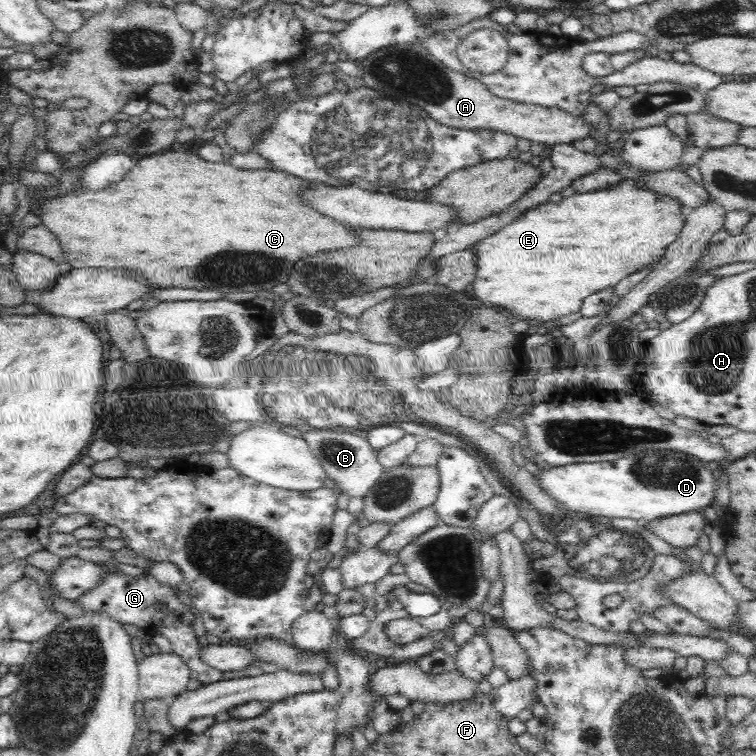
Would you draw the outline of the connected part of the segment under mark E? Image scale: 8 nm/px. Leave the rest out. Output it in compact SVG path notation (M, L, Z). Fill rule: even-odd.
M626 177L618 184L606 187L605 189L575 193L572 196L562 198L557 203L546 201L538 206L530 207L530 210L526 210L524 214L520 214L512 224L504 226L502 230L498 230L498 232L480 239L475 244L475 266L477 266L477 273L474 275L472 282L472 299L477 299L478 302L486 305L495 306L499 310L500 308L507 308L510 312L509 316L510 314L514 314L513 317L530 320L533 324L541 324L548 322L548 320L556 320L560 316L566 316L566 314L572 314L572 312L578 312L582 301L587 296L590 296L590 294L600 292L600 290L608 287L614 287L615 284L626 278L628 274L651 267L652 265L656 266L662 260L667 246L671 242L674 242L676 237L682 232L687 215L688 211L681 205L681 202L675 198L655 193L650 189L636 186L630 177Z

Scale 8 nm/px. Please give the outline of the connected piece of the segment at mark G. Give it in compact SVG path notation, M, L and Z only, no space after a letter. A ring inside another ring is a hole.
M114 572L100 580L92 590L88 590L86 594L80 596L74 604L80 607L84 612L105 612L110 619L122 623L122 625L130 624L144 629L152 636L162 635L170 641L173 652L182 657L182 660L198 674L197 679L201 684L209 685L223 679L223 673L206 662L202 662L199 655L200 645L192 622L195 620L192 615L191 608L184 605L178 599L178 589L172 589L164 585L160 585L154 577L147 575L146 577L132 577L124 575L121 572Z

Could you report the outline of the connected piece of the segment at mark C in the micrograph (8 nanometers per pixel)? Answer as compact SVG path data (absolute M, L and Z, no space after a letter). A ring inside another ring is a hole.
M175 147L162 153L142 158L136 162L136 166L122 178L122 182L106 186L106 190L84 190L74 188L68 196L60 198L45 198L40 204L40 218L42 225L50 230L58 238L63 250L64 258L73 268L104 268L122 269L127 268L137 272L137 277L142 282L159 286L159 288L195 288L196 290L219 290L220 292L262 292L270 290L276 284L286 283L289 276L288 262L296 262L298 258L310 258L317 252L333 251L336 249L354 246L359 243L359 238L351 232L350 226L344 225L334 219L326 217L300 196L309 187L309 181L278 171L276 169L240 169L233 167L230 163L206 162L198 157L195 151L186 152Z

